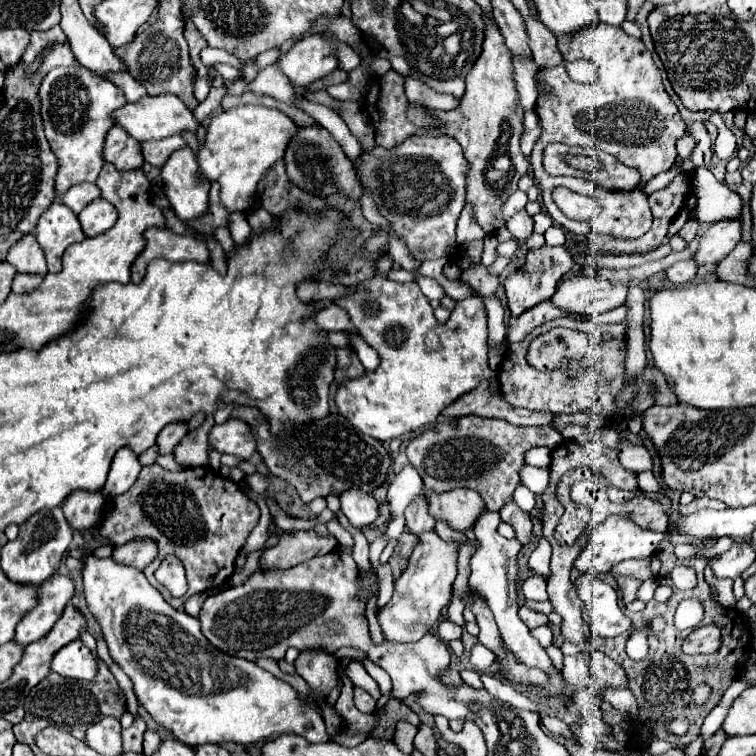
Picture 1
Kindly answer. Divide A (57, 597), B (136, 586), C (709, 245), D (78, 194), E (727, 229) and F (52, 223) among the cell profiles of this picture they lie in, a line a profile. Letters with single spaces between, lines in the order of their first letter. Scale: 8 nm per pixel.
A
B
C E
D
F

